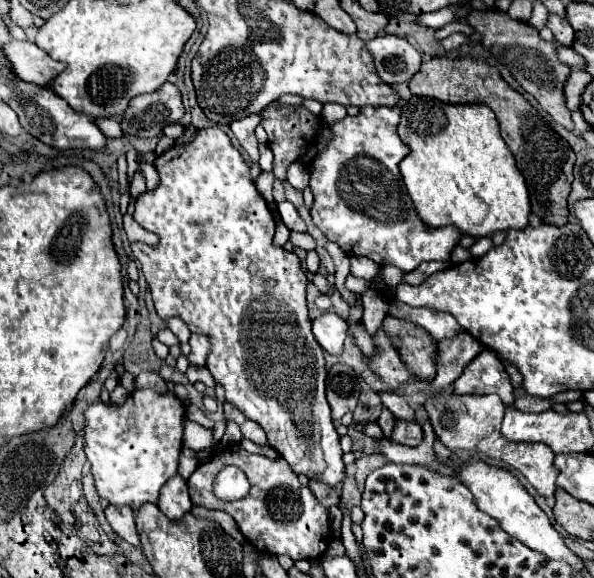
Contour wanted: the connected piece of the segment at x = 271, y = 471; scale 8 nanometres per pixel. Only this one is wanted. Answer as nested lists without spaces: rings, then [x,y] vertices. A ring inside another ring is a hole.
[[[242,447],[226,449],[214,455],[208,463],[200,465],[188,479],[192,503],[204,505],[206,509],[220,509],[234,517],[242,535],[262,553],[272,555],[288,555],[294,561],[298,559],[318,559],[324,555],[332,541],[328,509],[318,503],[312,491],[298,483],[298,475],[290,469],[286,459],[268,459],[264,455],[254,455],[244,451]],[[234,463],[244,471],[250,483],[250,491],[246,497],[238,501],[222,501],[214,495],[214,479],[216,475]]]

